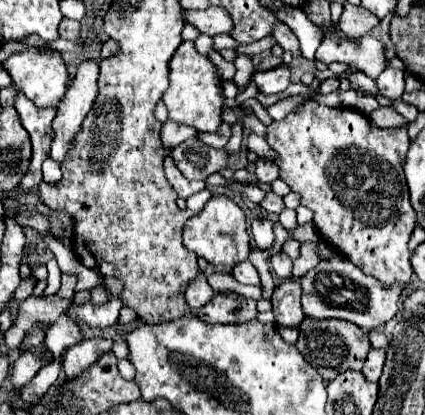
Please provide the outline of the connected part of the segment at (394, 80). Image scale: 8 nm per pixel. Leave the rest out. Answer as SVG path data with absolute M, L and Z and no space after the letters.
M385 68L379 78L377 78L377 86L381 96L397 100L401 98L401 94L405 92L405 80L403 80L403 70L395 70L395 68Z

